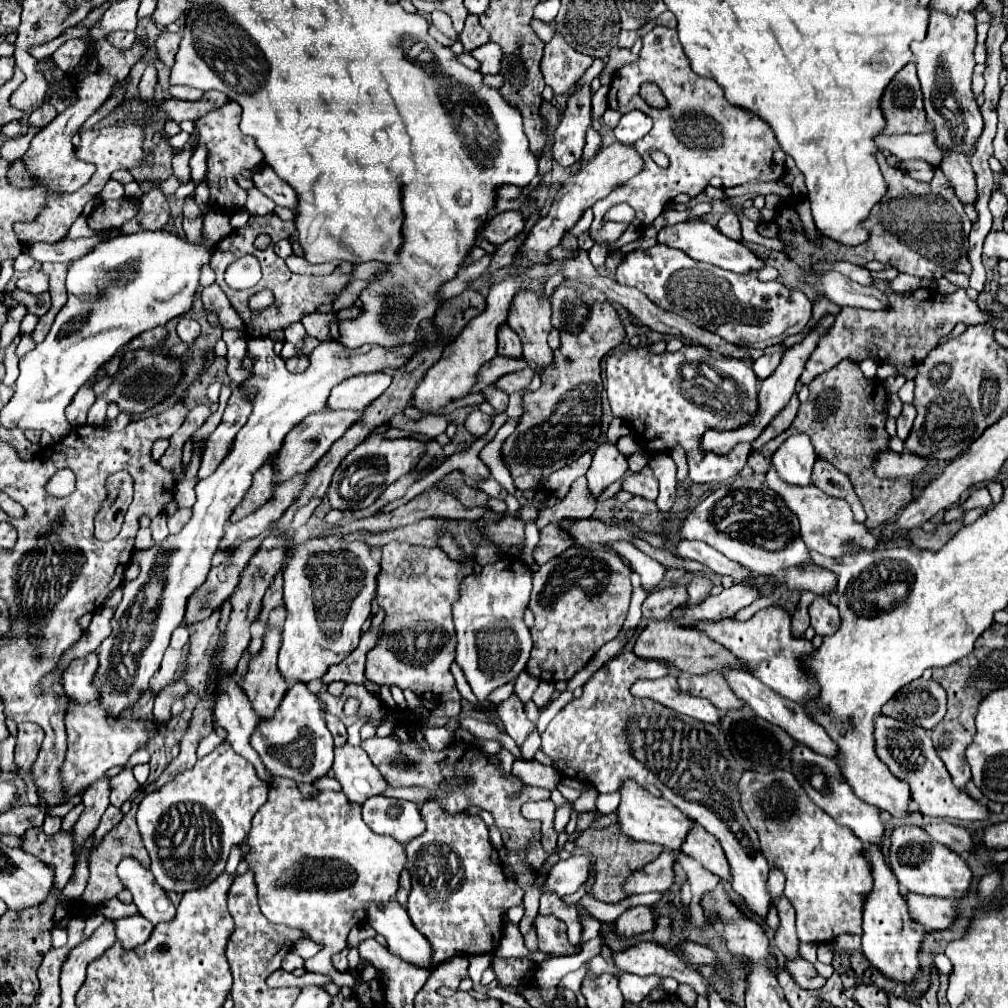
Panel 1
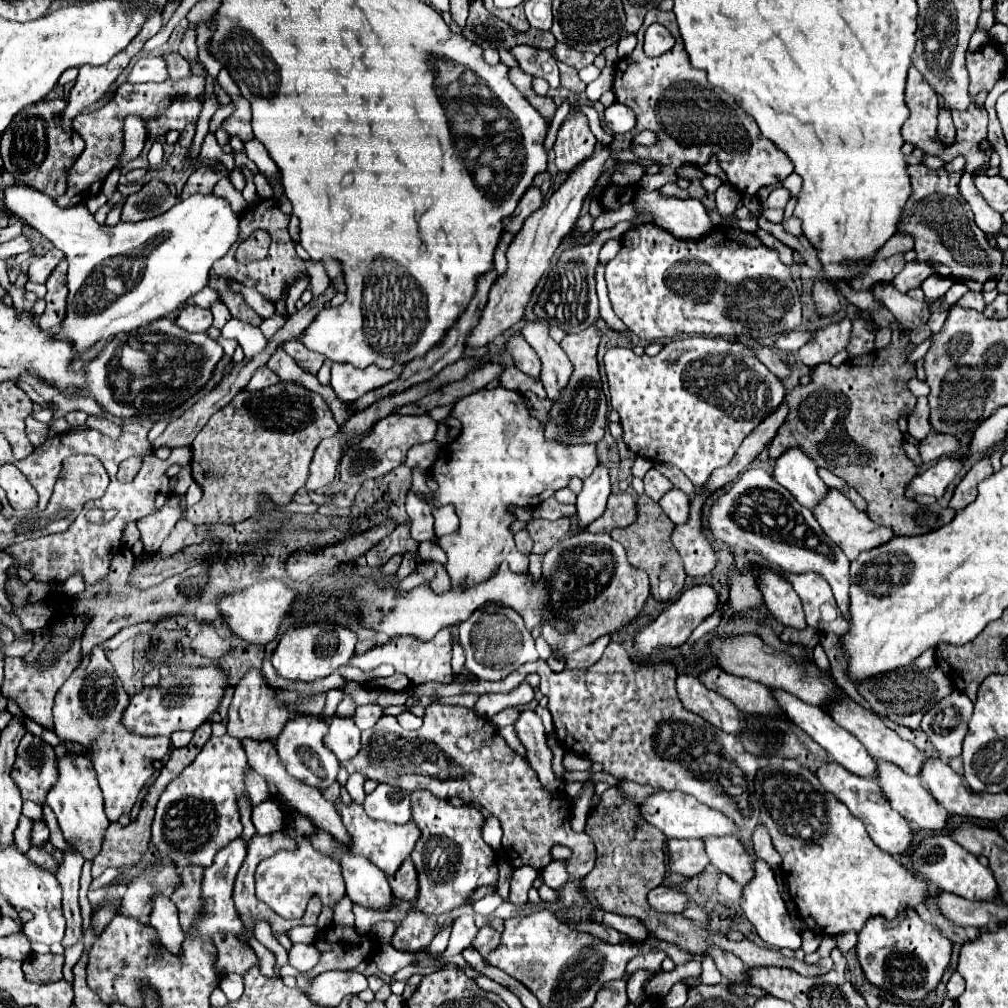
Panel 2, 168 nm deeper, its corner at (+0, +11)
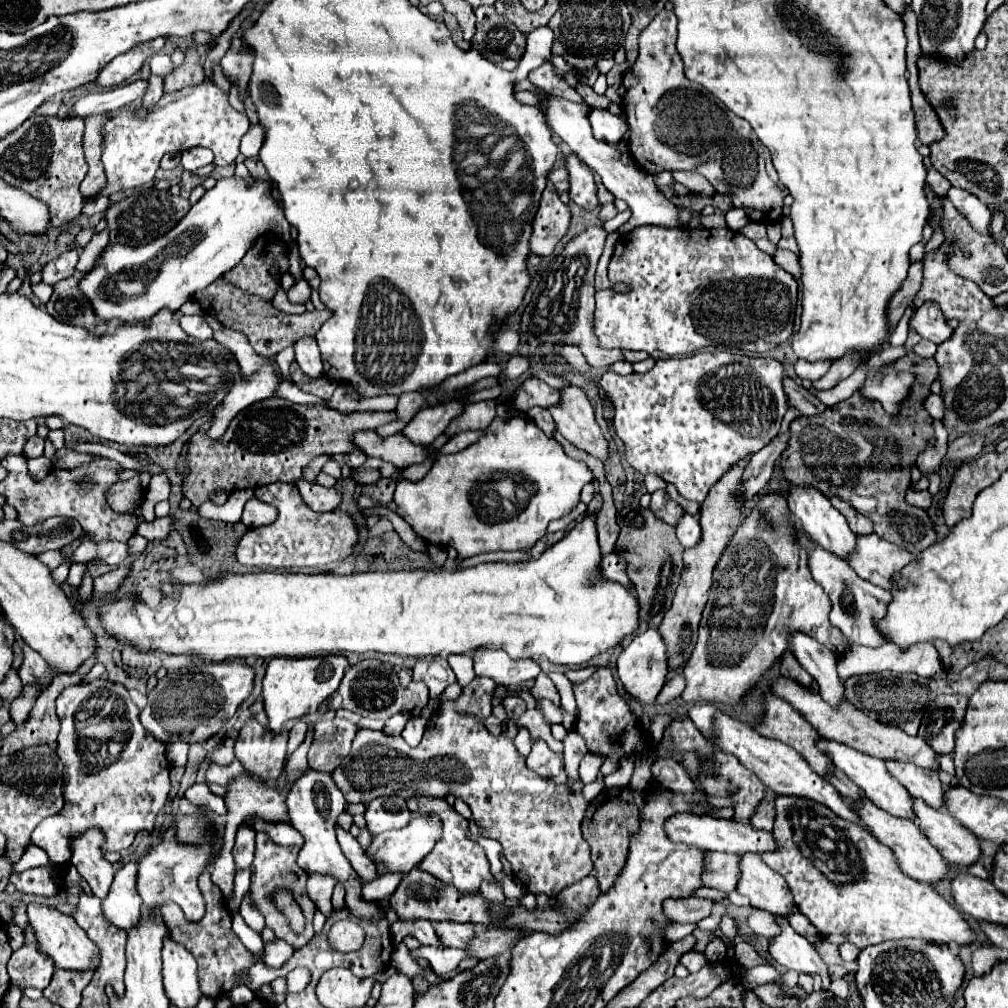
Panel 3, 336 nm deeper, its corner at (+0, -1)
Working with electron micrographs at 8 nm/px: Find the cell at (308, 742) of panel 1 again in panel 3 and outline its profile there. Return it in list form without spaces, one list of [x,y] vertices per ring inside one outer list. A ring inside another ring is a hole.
[[[309,769],[303,777],[299,777],[293,783],[293,789],[287,797],[287,807],[289,807],[289,819],[291,825],[305,837],[305,845],[299,851],[297,857],[297,865],[307,871],[307,873],[329,873],[333,875],[337,881],[347,881],[349,877],[361,881],[357,877],[357,873],[351,869],[349,859],[343,855],[337,837],[335,837],[335,825],[337,825],[337,817],[345,811],[345,797],[341,795],[341,791],[335,787],[331,773],[321,773],[321,771],[313,771]]]

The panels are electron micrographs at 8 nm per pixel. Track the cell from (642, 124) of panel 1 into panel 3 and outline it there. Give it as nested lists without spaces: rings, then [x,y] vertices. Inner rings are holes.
[[[591,109],[589,111],[589,123],[593,129],[593,137],[609,143],[609,145],[617,145],[621,141],[621,137],[627,131],[627,123],[603,109]]]

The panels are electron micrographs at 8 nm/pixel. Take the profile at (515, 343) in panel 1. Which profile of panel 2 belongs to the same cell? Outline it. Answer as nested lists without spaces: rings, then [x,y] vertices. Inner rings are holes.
[[[519,333],[511,335],[509,341],[507,341],[507,345],[505,345],[505,351],[511,355],[513,365],[517,369],[521,369],[523,373],[527,373],[531,377],[539,377],[539,369],[541,369],[539,357],[531,349],[531,345],[523,339],[523,335],[519,335]]]

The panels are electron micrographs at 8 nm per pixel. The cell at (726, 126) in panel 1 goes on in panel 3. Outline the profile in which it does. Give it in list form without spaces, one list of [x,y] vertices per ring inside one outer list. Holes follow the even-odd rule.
[[[663,9],[649,27],[639,37],[639,57],[633,69],[623,77],[627,89],[623,99],[623,113],[627,115],[631,137],[629,151],[637,165],[645,167],[649,173],[661,173],[665,169],[683,169],[703,175],[717,193],[729,195],[733,205],[745,209],[751,221],[775,223],[783,219],[783,199],[789,193],[787,187],[779,181],[777,171],[771,163],[769,149],[757,139],[751,125],[731,113],[713,93],[703,85],[689,81],[683,73],[683,61],[675,49],[677,41],[677,17],[673,11]]]

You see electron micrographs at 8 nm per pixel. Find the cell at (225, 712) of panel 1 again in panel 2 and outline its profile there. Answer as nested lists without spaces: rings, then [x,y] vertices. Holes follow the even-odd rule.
[[[243,739],[241,743],[243,743],[243,749],[245,749],[245,753],[247,753],[249,765],[251,765],[259,775],[265,777],[265,781],[267,781],[267,785],[269,785],[269,793],[271,793],[273,799],[277,799],[279,803],[289,805],[289,807],[301,811],[301,813],[307,815],[317,827],[321,827],[323,831],[329,831],[329,833],[331,833],[335,839],[339,839],[341,843],[349,843],[349,835],[347,835],[347,831],[345,831],[345,827],[343,827],[343,823],[341,823],[341,817],[337,815],[333,803],[327,801],[327,799],[323,799],[323,795],[319,793],[319,789],[309,787],[309,785],[301,783],[299,779],[293,779],[293,777],[285,771],[285,767],[281,765],[281,761],[277,759],[277,751],[275,751],[275,745],[273,745],[273,743],[253,743],[253,739]]]

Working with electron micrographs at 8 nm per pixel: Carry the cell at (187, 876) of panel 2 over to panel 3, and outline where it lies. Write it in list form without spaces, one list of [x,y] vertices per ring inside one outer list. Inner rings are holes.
[[[209,871],[201,873],[199,889],[203,891],[205,901],[207,901],[207,913],[197,925],[185,921],[183,913],[179,911],[179,907],[175,907],[175,903],[163,903],[161,915],[163,915],[163,921],[169,929],[169,937],[173,941],[181,943],[197,959],[199,983],[201,983],[203,995],[219,999],[219,997],[227,995],[233,989],[235,973],[251,967],[253,959],[251,959],[251,953],[247,951],[247,947],[241,943],[241,939],[235,933],[231,933],[231,913],[229,913],[227,901],[223,897],[221,889],[211,881]]]

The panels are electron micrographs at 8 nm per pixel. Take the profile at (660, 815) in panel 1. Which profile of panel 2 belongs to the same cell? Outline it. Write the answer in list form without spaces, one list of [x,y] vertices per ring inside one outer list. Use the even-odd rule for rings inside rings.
[[[657,791],[653,795],[649,795],[641,805],[639,805],[641,815],[645,817],[647,823],[651,823],[653,827],[657,827],[659,831],[663,831],[667,837],[709,837],[709,835],[733,835],[735,833],[735,825],[733,821],[729,821],[723,813],[699,803],[695,797],[685,795],[681,791]]]

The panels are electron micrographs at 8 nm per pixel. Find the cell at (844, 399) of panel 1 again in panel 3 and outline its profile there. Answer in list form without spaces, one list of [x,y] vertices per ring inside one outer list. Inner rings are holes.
[[[909,329],[905,343],[907,355],[893,361],[897,371],[911,371],[917,375],[913,393],[901,407],[899,417],[891,417],[879,403],[865,401],[859,393],[849,399],[827,407],[821,415],[799,417],[791,423],[789,447],[781,455],[785,477],[793,485],[811,485],[827,497],[839,497],[861,515],[873,521],[873,531],[909,553],[919,555],[935,543],[935,531],[931,527],[925,509],[905,503],[905,491],[911,483],[911,467],[917,455],[925,449],[925,443],[933,437],[933,417],[925,411],[923,403],[931,395],[931,383],[939,377],[935,359],[923,359],[911,353],[911,347],[921,337]]]

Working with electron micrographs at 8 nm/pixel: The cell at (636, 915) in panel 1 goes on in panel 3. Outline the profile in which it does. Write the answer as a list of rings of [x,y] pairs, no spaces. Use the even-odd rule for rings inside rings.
[[[687,897],[687,899],[667,899],[663,903],[665,915],[669,915],[675,923],[699,923],[701,919],[711,915],[715,901],[711,899],[699,899],[699,897]]]

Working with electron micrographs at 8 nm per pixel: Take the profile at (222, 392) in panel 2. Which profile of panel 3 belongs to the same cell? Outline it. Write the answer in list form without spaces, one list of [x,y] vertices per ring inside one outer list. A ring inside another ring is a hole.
[[[137,473],[129,481],[117,481],[105,491],[109,507],[117,513],[133,513],[149,487],[149,473]]]

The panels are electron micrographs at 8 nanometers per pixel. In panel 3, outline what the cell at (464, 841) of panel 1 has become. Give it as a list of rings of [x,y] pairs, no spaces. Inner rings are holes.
[[[413,795],[413,799],[407,799],[407,807],[409,811],[413,811],[415,815],[425,815],[425,813],[437,813],[443,821],[443,837],[437,841],[435,849],[419,863],[419,867],[431,875],[435,875],[437,879],[441,879],[443,883],[455,883],[455,887],[463,893],[473,893],[479,889],[483,879],[493,881],[493,875],[489,871],[489,861],[487,855],[483,851],[483,847],[479,847],[477,843],[473,843],[471,839],[467,839],[467,819],[461,817],[443,797],[427,797],[427,795]]]

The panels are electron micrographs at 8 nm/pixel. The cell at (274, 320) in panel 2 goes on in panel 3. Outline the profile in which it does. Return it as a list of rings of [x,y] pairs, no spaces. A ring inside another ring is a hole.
[[[305,279],[301,281],[295,281],[295,285],[287,291],[287,297],[291,303],[305,303],[311,295],[311,289],[309,289],[309,283]]]

